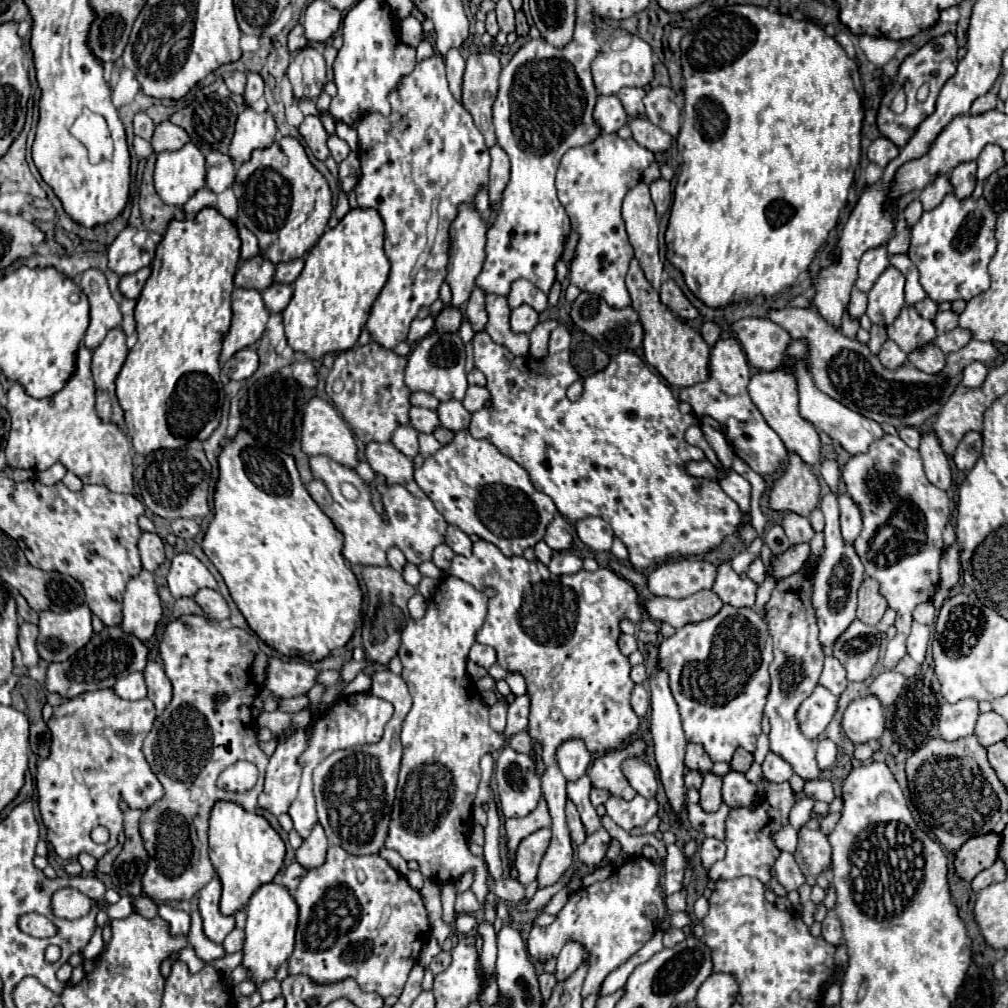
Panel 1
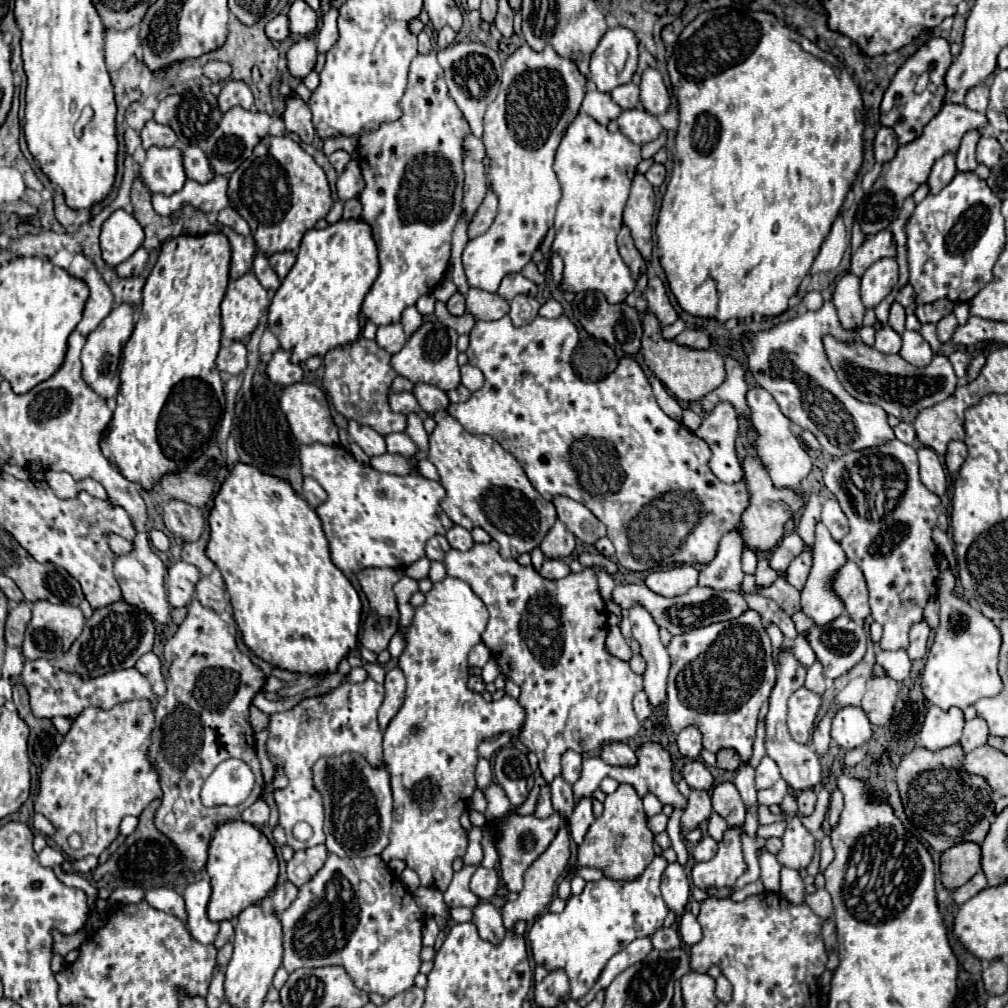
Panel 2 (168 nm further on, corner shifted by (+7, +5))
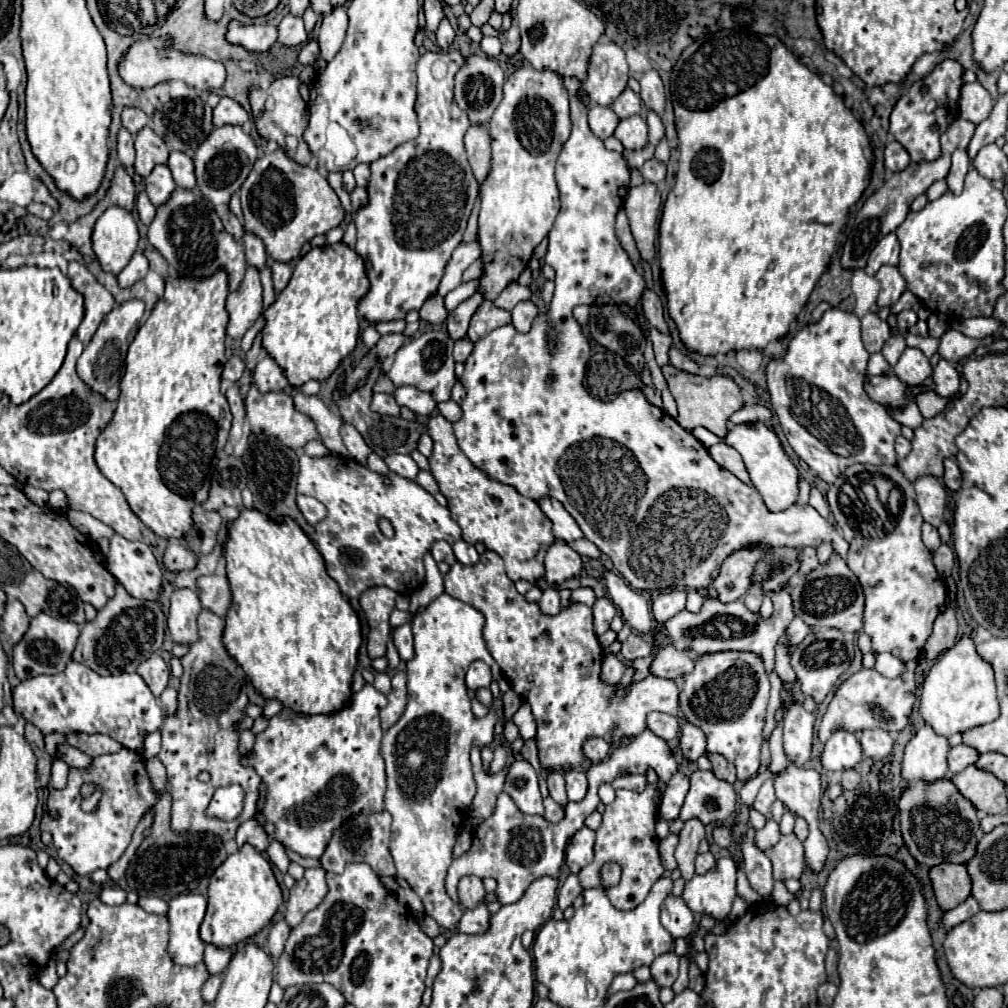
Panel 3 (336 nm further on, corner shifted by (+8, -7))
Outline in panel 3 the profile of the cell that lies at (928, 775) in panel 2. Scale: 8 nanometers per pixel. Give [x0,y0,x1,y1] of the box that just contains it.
[899,779,983,867]

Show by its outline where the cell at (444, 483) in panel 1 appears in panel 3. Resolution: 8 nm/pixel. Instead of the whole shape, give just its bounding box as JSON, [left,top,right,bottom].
[427,415,555,581]

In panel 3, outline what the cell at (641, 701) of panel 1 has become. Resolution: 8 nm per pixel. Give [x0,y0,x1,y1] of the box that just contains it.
[647,713,679,741]

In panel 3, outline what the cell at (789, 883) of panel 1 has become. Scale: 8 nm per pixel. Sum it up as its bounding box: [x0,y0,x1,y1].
[755,819,781,849]

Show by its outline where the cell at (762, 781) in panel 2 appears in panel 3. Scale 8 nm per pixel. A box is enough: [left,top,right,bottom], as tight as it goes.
[753,779,777,815]

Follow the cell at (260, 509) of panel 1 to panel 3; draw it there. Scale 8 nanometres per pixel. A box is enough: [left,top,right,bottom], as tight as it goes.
[223,509,361,717]

